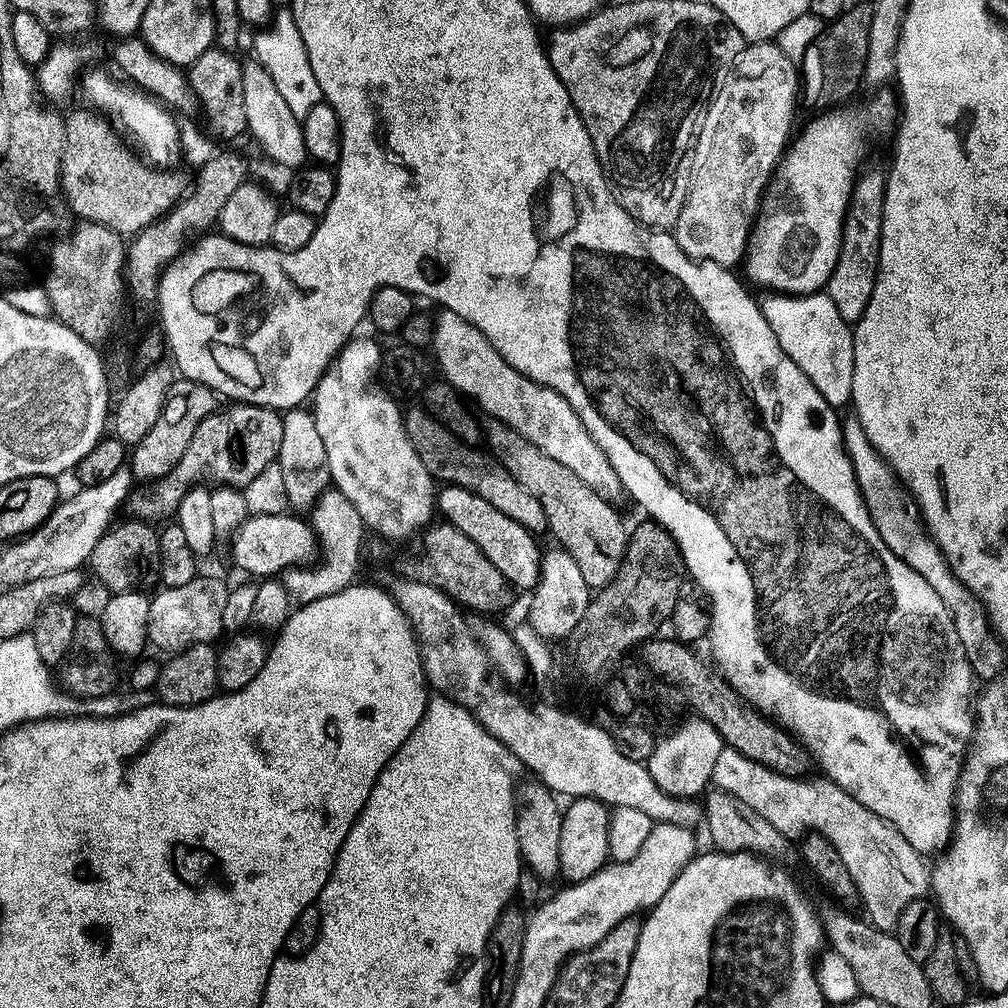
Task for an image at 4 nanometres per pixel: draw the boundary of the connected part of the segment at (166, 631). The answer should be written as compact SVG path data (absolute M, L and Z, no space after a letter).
M197 575L194 582L181 588L160 590L157 596L151 597L150 626L148 639L151 647L162 651L179 654L199 644L217 643L220 635L225 635L223 619L228 605L229 589L224 589L220 580L212 576Z

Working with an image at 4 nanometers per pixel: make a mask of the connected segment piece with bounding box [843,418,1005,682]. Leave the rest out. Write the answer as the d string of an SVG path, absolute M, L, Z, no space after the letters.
M849 420L849 424L847 421L843 425L844 449L848 451L848 457L852 460L860 493L864 496L868 513L872 515L872 521L882 542L886 542L886 546L895 556L902 558L902 562L922 574L922 578L926 578L926 582L930 582L930 586L938 590L942 602L946 602L946 606L952 611L952 617L958 626L958 638L962 638L962 646L966 646L973 673L981 681L995 681L1005 671L1005 645L994 635L994 629L976 597L949 568L948 560L940 553L936 541L929 536L919 511L914 507L912 497L901 487L900 479L891 466L872 448L872 443L866 438L859 420Z

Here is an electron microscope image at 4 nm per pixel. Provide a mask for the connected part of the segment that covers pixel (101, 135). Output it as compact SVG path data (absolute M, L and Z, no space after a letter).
M87 111L76 112L66 120L68 147L60 175L63 195L71 213L81 216L84 219L81 221L106 226L125 238L135 238L188 196L190 182L180 170L157 170L139 155L128 153L116 137L117 129L103 115Z

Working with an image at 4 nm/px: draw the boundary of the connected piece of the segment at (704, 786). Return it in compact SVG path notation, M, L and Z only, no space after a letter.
M701 718L694 720L693 724L684 724L681 728L679 725L671 735L661 739L647 762L649 772L654 775L655 781L668 796L703 797L713 783L712 771L726 747L723 737L714 726Z

